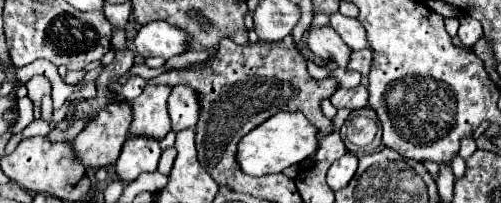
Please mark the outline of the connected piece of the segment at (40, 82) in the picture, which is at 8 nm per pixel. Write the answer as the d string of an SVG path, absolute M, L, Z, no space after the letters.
M37 75L37 77L33 77L31 81L27 81L25 87L29 89L27 97L29 97L31 103L33 103L33 115L35 115L35 119L41 119L41 97L51 93L51 85L49 85L49 81L47 81L45 77Z

